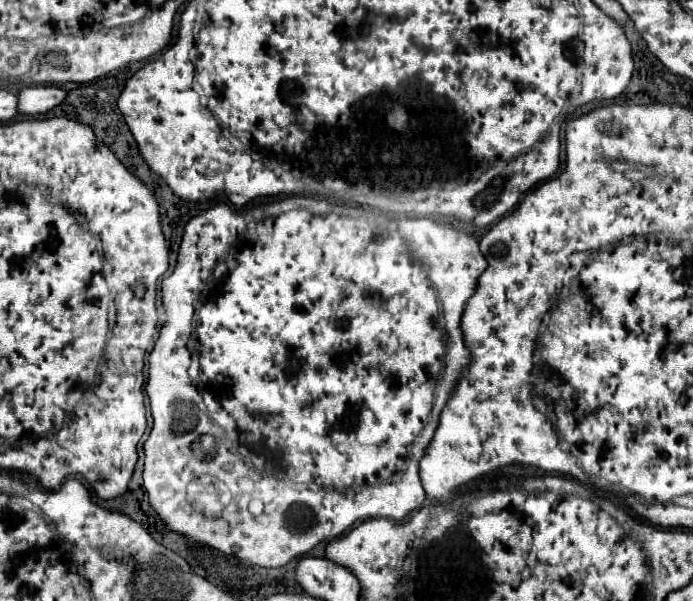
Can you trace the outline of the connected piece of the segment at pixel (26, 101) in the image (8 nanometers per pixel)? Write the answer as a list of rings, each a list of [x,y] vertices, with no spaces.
[[[38,85],[38,87],[26,87],[18,95],[18,109],[26,115],[40,115],[48,113],[56,105],[60,105],[66,99],[66,91],[54,85]]]

